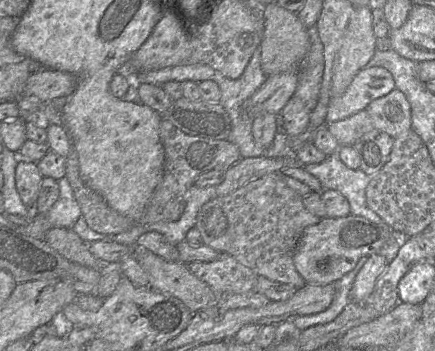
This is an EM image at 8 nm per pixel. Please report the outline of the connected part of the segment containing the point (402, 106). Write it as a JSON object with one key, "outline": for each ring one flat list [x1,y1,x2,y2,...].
{"outline":[[397,88,372,101,365,110,370,115,374,128,389,134,394,139,411,129,410,104]]}

